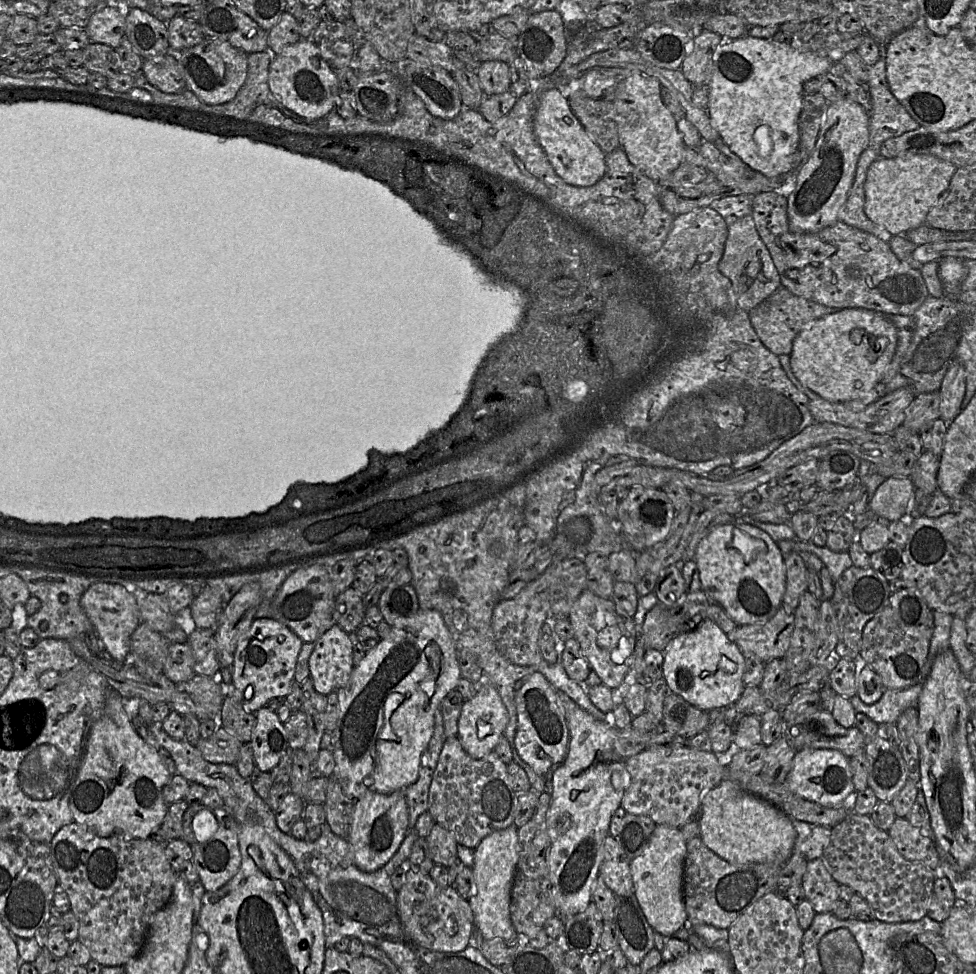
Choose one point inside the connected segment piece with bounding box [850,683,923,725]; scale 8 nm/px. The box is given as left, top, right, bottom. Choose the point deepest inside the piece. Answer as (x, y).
(893, 702)

